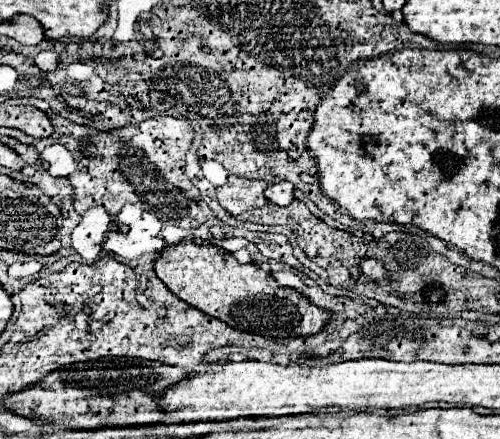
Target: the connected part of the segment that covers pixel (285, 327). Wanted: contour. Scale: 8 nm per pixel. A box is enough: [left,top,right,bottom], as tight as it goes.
[155,241,331,337]

